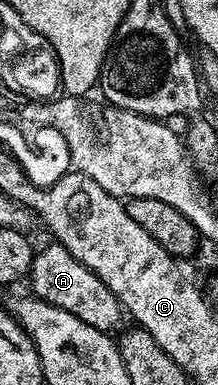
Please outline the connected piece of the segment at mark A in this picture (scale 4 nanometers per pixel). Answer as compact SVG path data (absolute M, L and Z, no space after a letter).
M48 242L44 249L37 251L32 257L32 269L29 270L27 283L32 283L31 295L36 299L46 302L50 306L58 306L58 310L66 310L74 314L74 318L82 318L86 326L94 326L98 330L111 333L112 328L120 324L120 319L125 319L124 307L120 305L120 300L114 298L110 286L98 278L78 258L70 254L60 244Z

